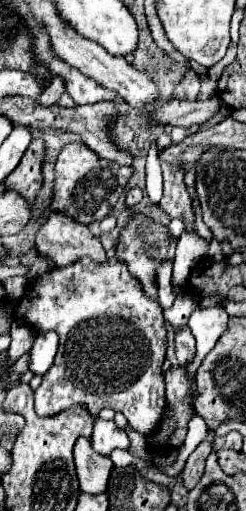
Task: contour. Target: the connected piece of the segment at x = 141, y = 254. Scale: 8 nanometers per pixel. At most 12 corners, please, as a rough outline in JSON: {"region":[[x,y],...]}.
{"region":[[129,210],[115,256],[157,298],[157,268],[175,258],[167,226]]}

